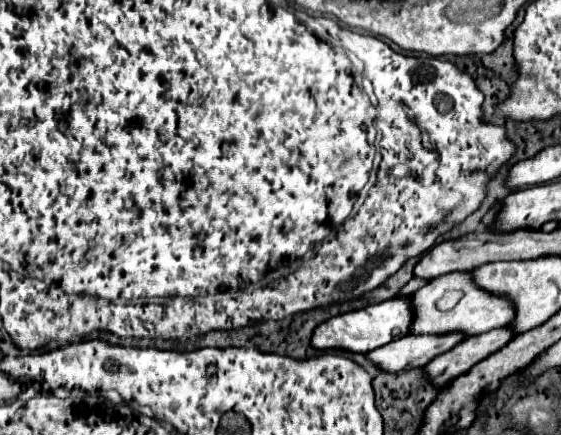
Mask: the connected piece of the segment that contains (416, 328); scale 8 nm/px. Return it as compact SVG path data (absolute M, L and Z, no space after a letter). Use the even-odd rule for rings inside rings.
M451 272L429 280L427 286L415 292L413 310L415 310L415 320L411 326L411 334L445 334L459 330L465 332L467 336L475 336L489 332L493 328L501 328L509 324L511 318L515 318L515 302L511 302L511 298L503 300L497 298L497 294L487 294L487 290L479 290L479 286L475 286L475 278L471 278L471 272ZM449 290L459 290L463 292L463 296L451 310L439 310L437 302Z

